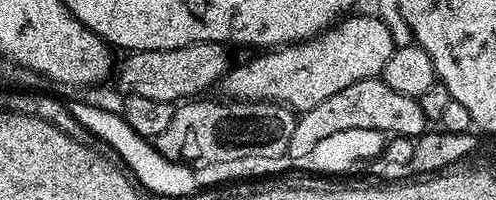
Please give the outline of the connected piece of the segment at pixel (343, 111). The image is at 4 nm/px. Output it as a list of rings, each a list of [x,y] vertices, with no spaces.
[[[381,79],[357,81],[352,83],[352,87],[344,87],[344,91],[336,91],[336,95],[328,95],[324,103],[316,103],[312,111],[301,114],[295,120],[286,157],[293,162],[300,155],[312,151],[312,147],[315,147],[320,139],[325,139],[336,131],[347,131],[349,128],[372,128],[373,131],[385,135],[399,133],[402,137],[415,139],[427,132],[428,122],[415,98],[400,95],[400,91],[392,91],[392,87],[385,85]]]

